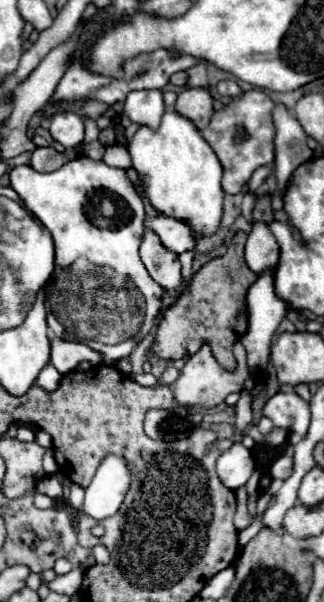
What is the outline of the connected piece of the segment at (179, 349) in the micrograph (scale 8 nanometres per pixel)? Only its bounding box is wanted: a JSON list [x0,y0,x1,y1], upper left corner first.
[153,232,257,370]

